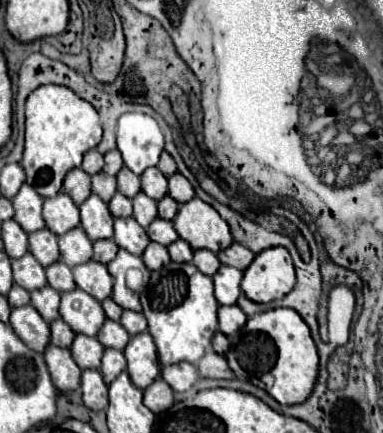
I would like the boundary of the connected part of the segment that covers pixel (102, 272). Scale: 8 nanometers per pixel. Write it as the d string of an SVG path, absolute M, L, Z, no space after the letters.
M87 261L83 265L77 265L73 267L73 277L77 287L95 297L97 301L103 301L113 293L113 277L103 263Z

